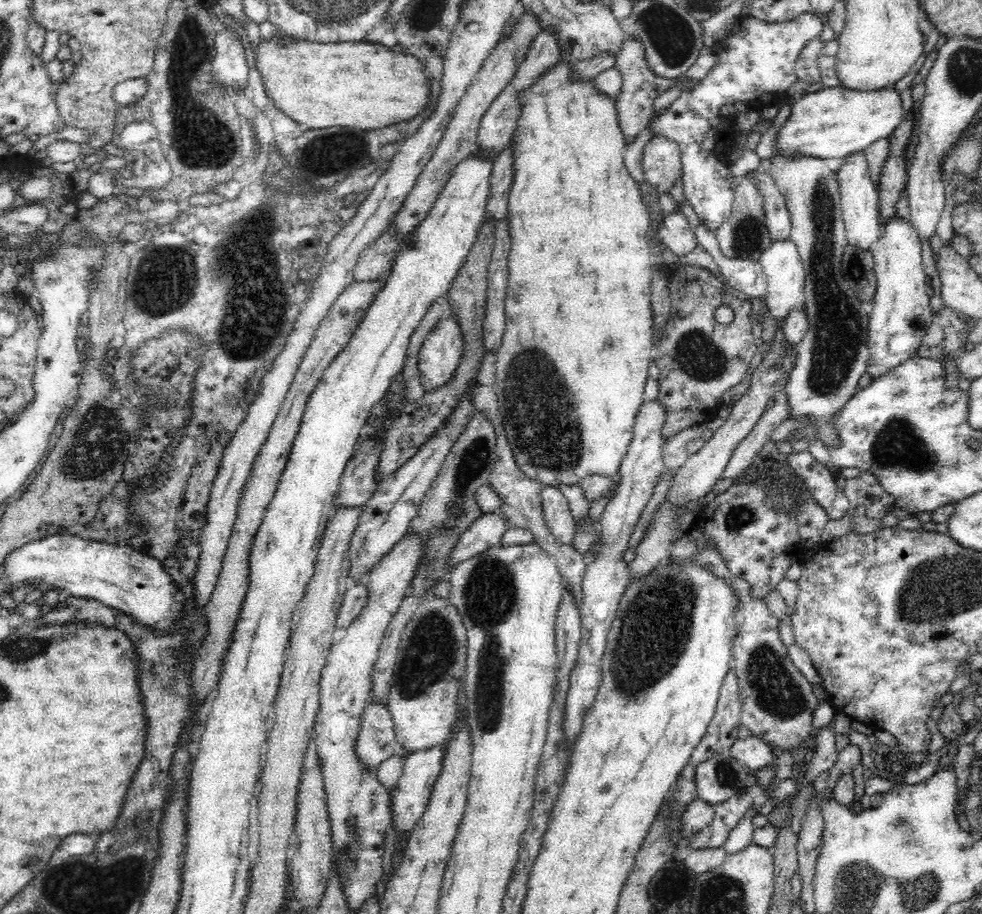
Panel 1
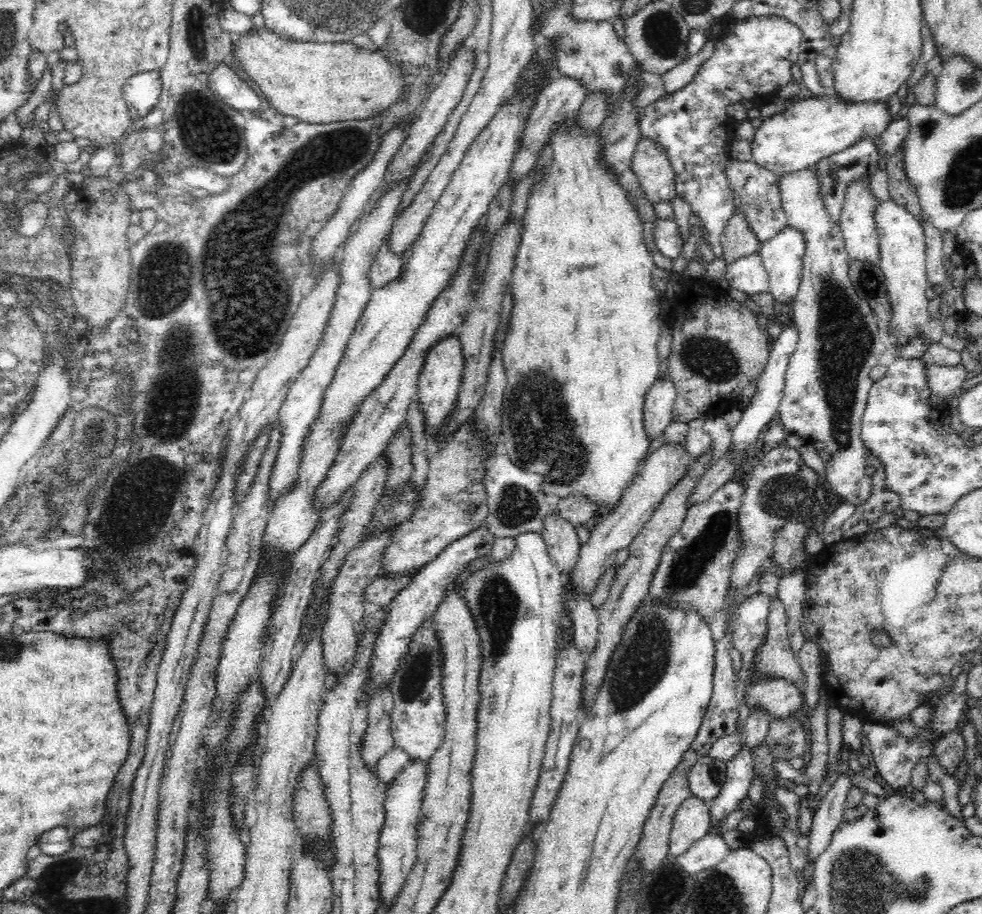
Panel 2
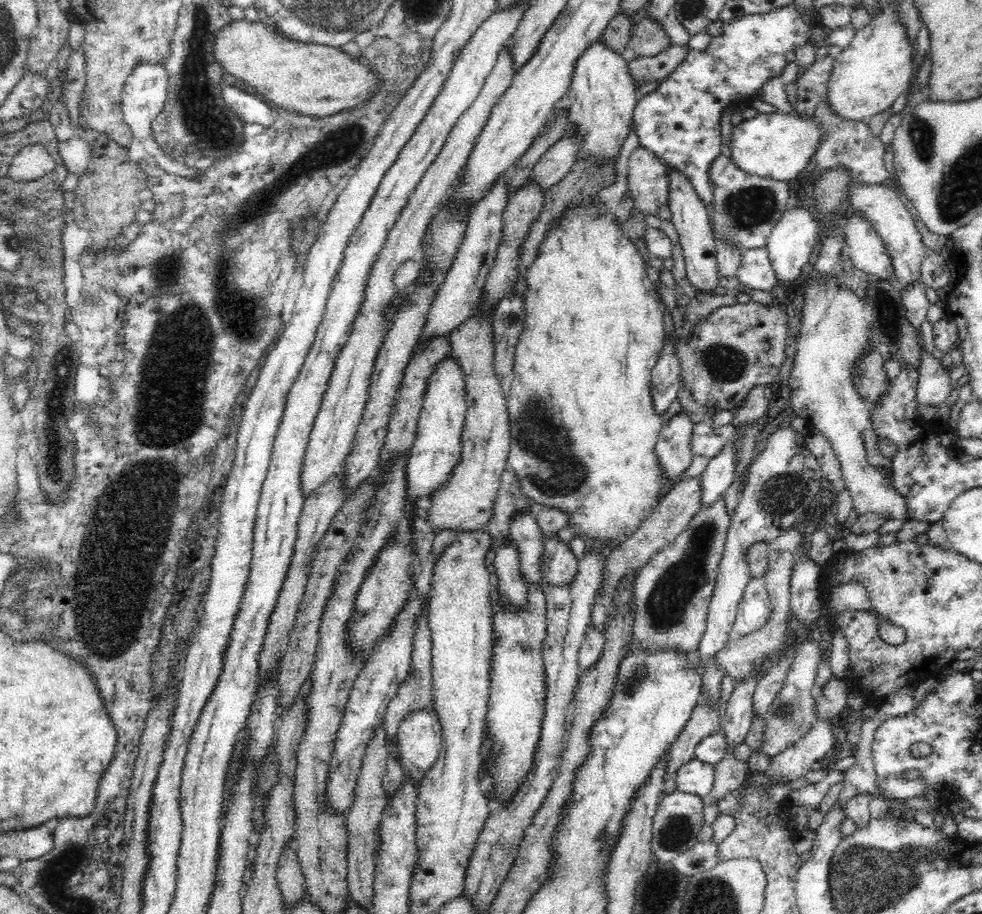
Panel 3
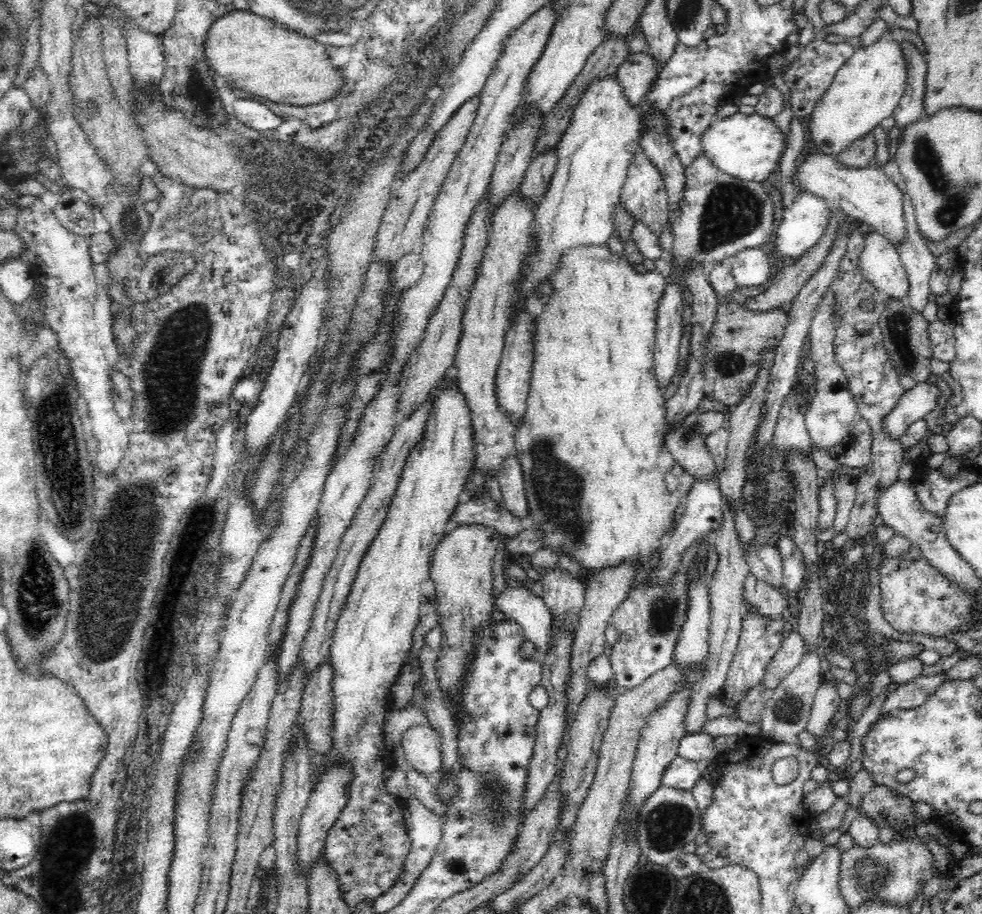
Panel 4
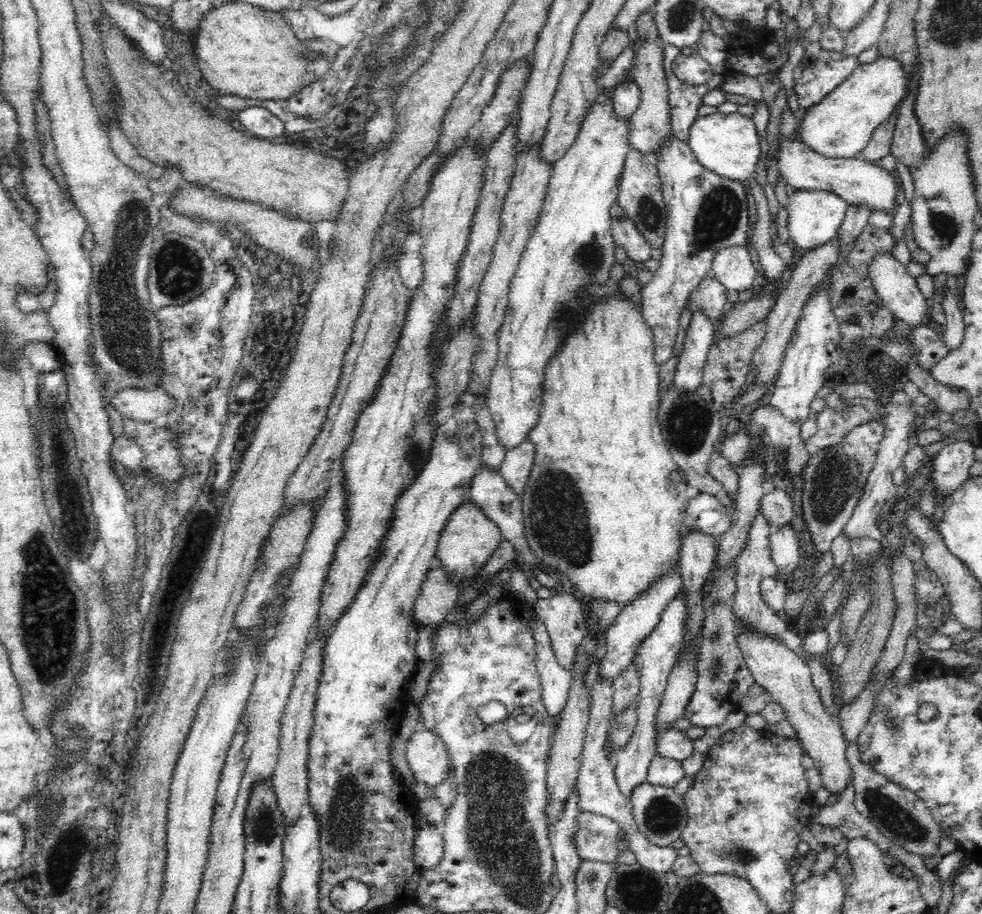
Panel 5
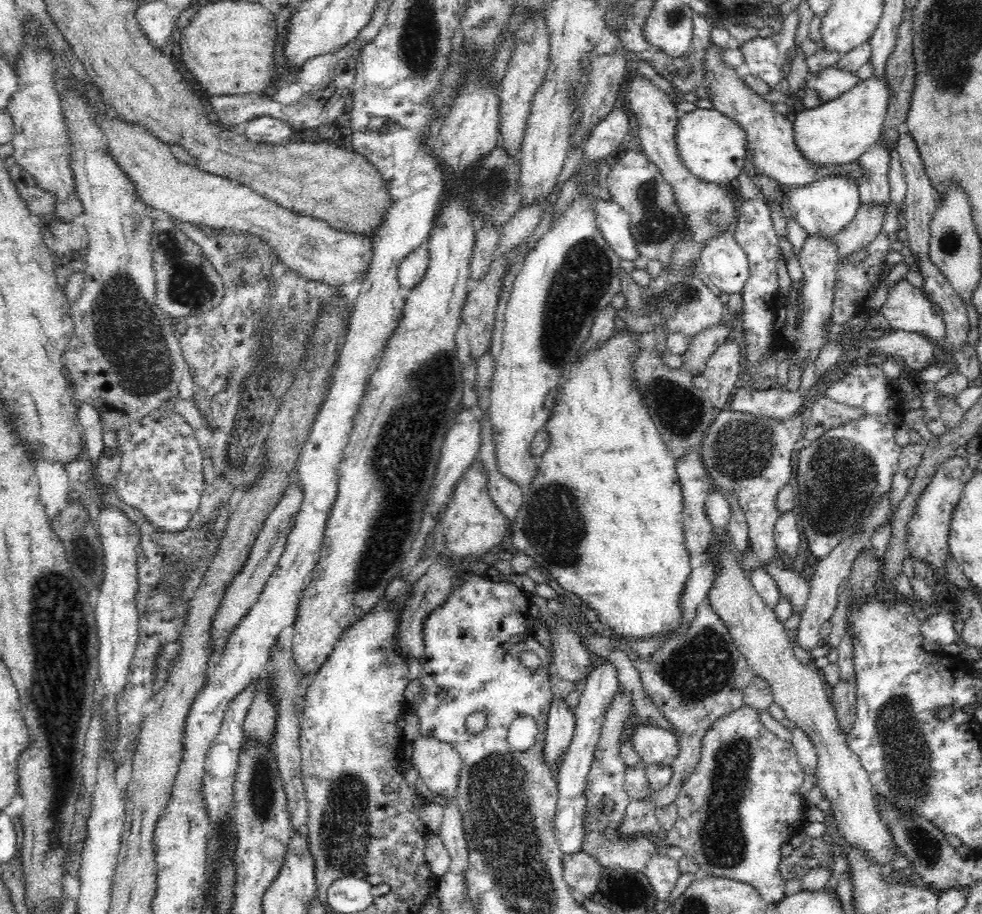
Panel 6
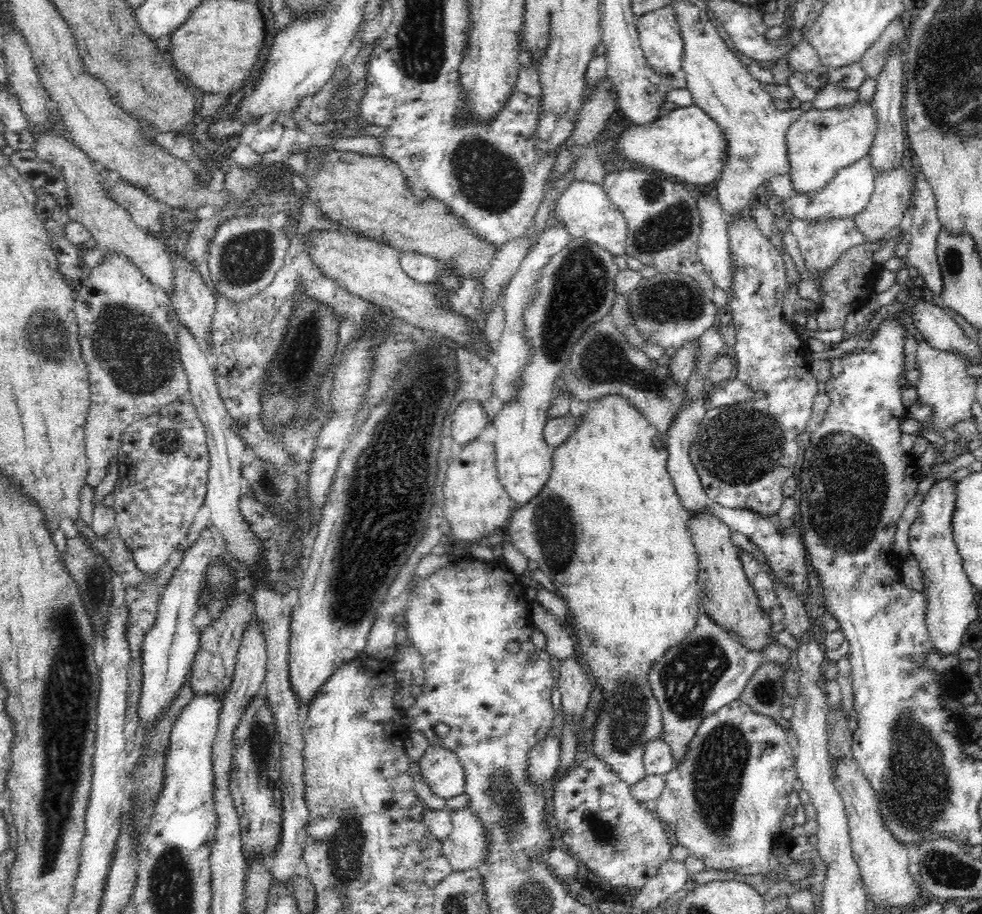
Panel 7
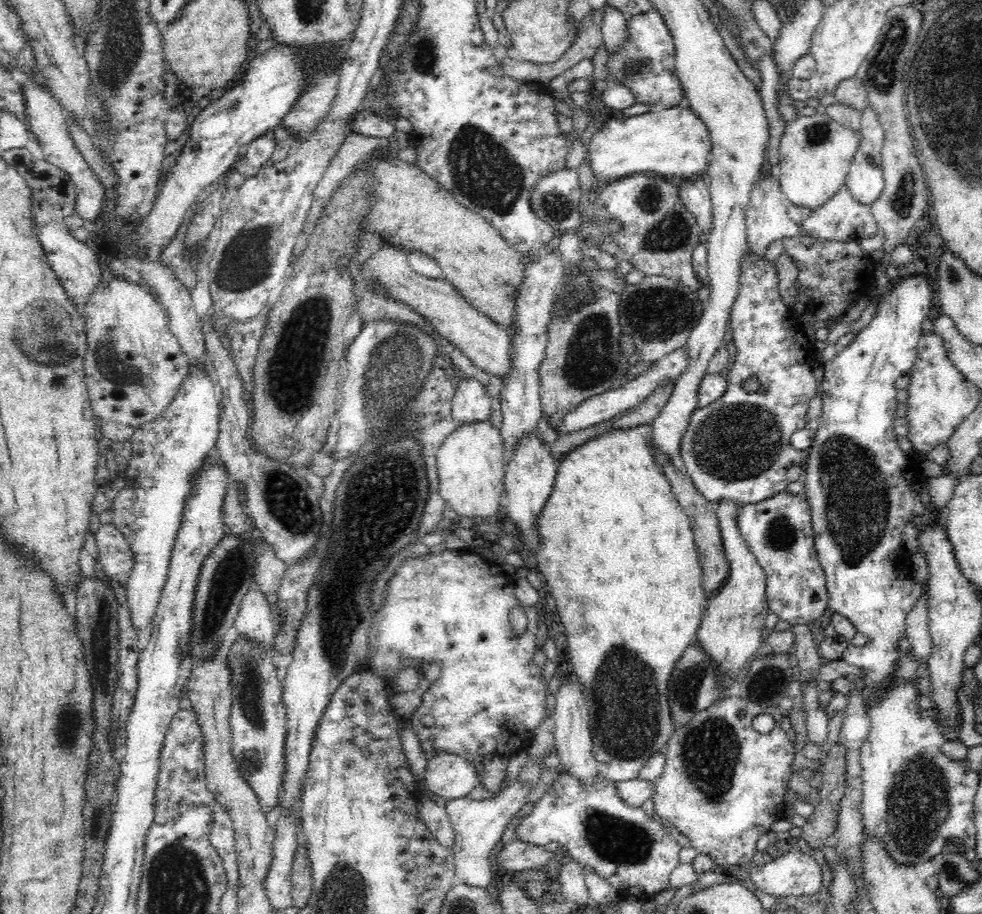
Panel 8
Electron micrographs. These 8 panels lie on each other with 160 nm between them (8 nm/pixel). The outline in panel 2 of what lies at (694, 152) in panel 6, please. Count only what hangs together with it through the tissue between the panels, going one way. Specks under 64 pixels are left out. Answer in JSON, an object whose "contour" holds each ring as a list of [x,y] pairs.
{"contour":[[[838,96],[825,98],[808,98],[798,100],[790,104],[784,112],[765,118],[758,128],[754,129],[754,138],[750,143],[751,161],[762,168],[773,172],[775,175],[786,174],[786,172],[798,172],[804,168],[814,167],[815,164],[825,156],[840,152],[850,145],[856,144],[864,137],[876,138],[886,130],[886,127],[896,118],[890,114],[887,102],[845,102]]]}

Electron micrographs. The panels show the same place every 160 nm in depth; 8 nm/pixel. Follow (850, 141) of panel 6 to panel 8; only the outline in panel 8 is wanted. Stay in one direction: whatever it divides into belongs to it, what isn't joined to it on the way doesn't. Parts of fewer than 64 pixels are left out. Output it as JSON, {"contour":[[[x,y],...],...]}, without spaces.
{"contour":[[[816,113],[788,122],[779,145],[777,177],[781,192],[796,206],[814,211],[829,201],[844,185],[847,170],[858,150],[861,130],[852,130],[832,120],[828,114]]]}

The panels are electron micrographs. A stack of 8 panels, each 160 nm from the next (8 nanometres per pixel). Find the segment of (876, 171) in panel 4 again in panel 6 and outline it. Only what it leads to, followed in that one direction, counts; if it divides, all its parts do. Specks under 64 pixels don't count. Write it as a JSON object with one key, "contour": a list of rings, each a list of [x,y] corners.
{"contour":[[[712,44],[704,52],[703,69],[707,87],[710,89],[710,100],[712,108],[721,112],[724,116],[735,120],[740,128],[744,129],[746,139],[745,164],[753,164],[753,169],[757,176],[766,174],[774,178],[778,184],[785,189],[801,187],[806,183],[832,175],[842,175],[842,177],[852,177],[858,184],[863,180],[861,166],[857,162],[842,164],[842,166],[824,166],[820,168],[806,160],[797,149],[794,137],[793,123],[788,119],[788,115],[778,113],[773,103],[764,100],[764,95],[757,94],[752,88],[742,81],[742,77],[736,75],[736,71],[720,59],[722,49]]]}

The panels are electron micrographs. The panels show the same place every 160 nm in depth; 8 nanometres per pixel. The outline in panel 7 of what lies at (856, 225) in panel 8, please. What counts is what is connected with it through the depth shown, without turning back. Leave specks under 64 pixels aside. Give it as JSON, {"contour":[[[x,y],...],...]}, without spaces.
{"contour":[[[854,217],[843,219],[828,219],[827,221],[800,220],[793,218],[790,222],[790,229],[795,236],[802,258],[808,272],[812,274],[816,285],[819,286],[819,274],[830,268],[839,259],[839,256],[849,248],[854,248],[866,242],[864,233],[858,231]]]}

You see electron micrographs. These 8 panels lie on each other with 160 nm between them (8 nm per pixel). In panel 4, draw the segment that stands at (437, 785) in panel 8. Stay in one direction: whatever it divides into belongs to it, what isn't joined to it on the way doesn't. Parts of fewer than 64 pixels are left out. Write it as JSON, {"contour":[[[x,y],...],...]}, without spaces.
{"contour":[[[421,722],[404,732],[402,747],[409,764],[420,775],[433,778],[441,770],[441,736],[430,724]]]}

